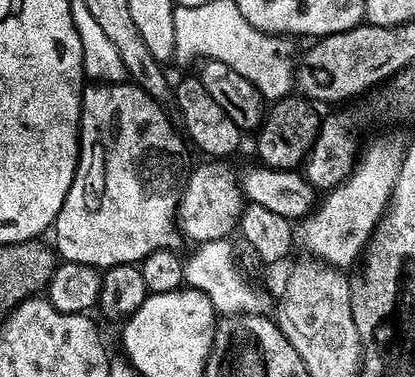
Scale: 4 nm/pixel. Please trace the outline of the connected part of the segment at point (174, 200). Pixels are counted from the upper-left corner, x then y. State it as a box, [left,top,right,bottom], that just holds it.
[53,82,189,270]

